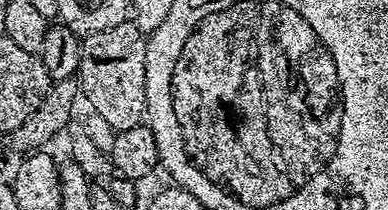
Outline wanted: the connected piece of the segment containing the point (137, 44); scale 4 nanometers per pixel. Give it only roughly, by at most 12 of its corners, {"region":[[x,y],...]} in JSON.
{"region":[[129,19],[80,43],[78,89],[115,132],[143,122],[146,34]]}

